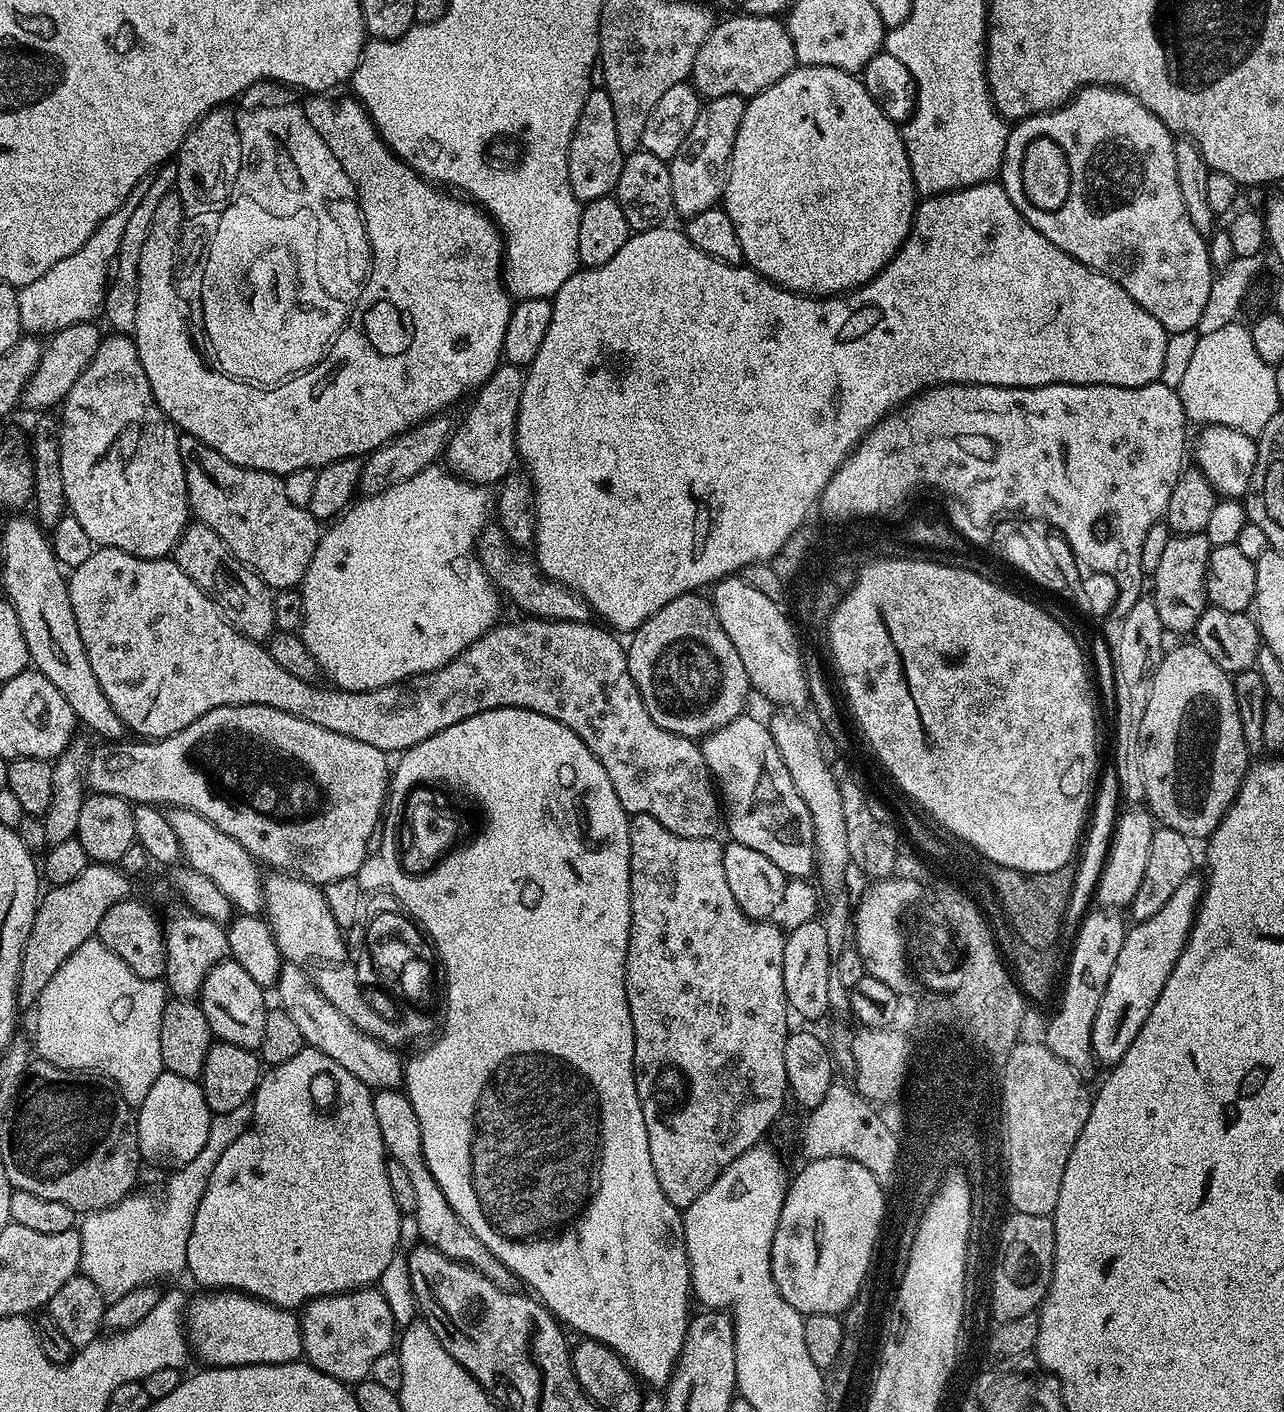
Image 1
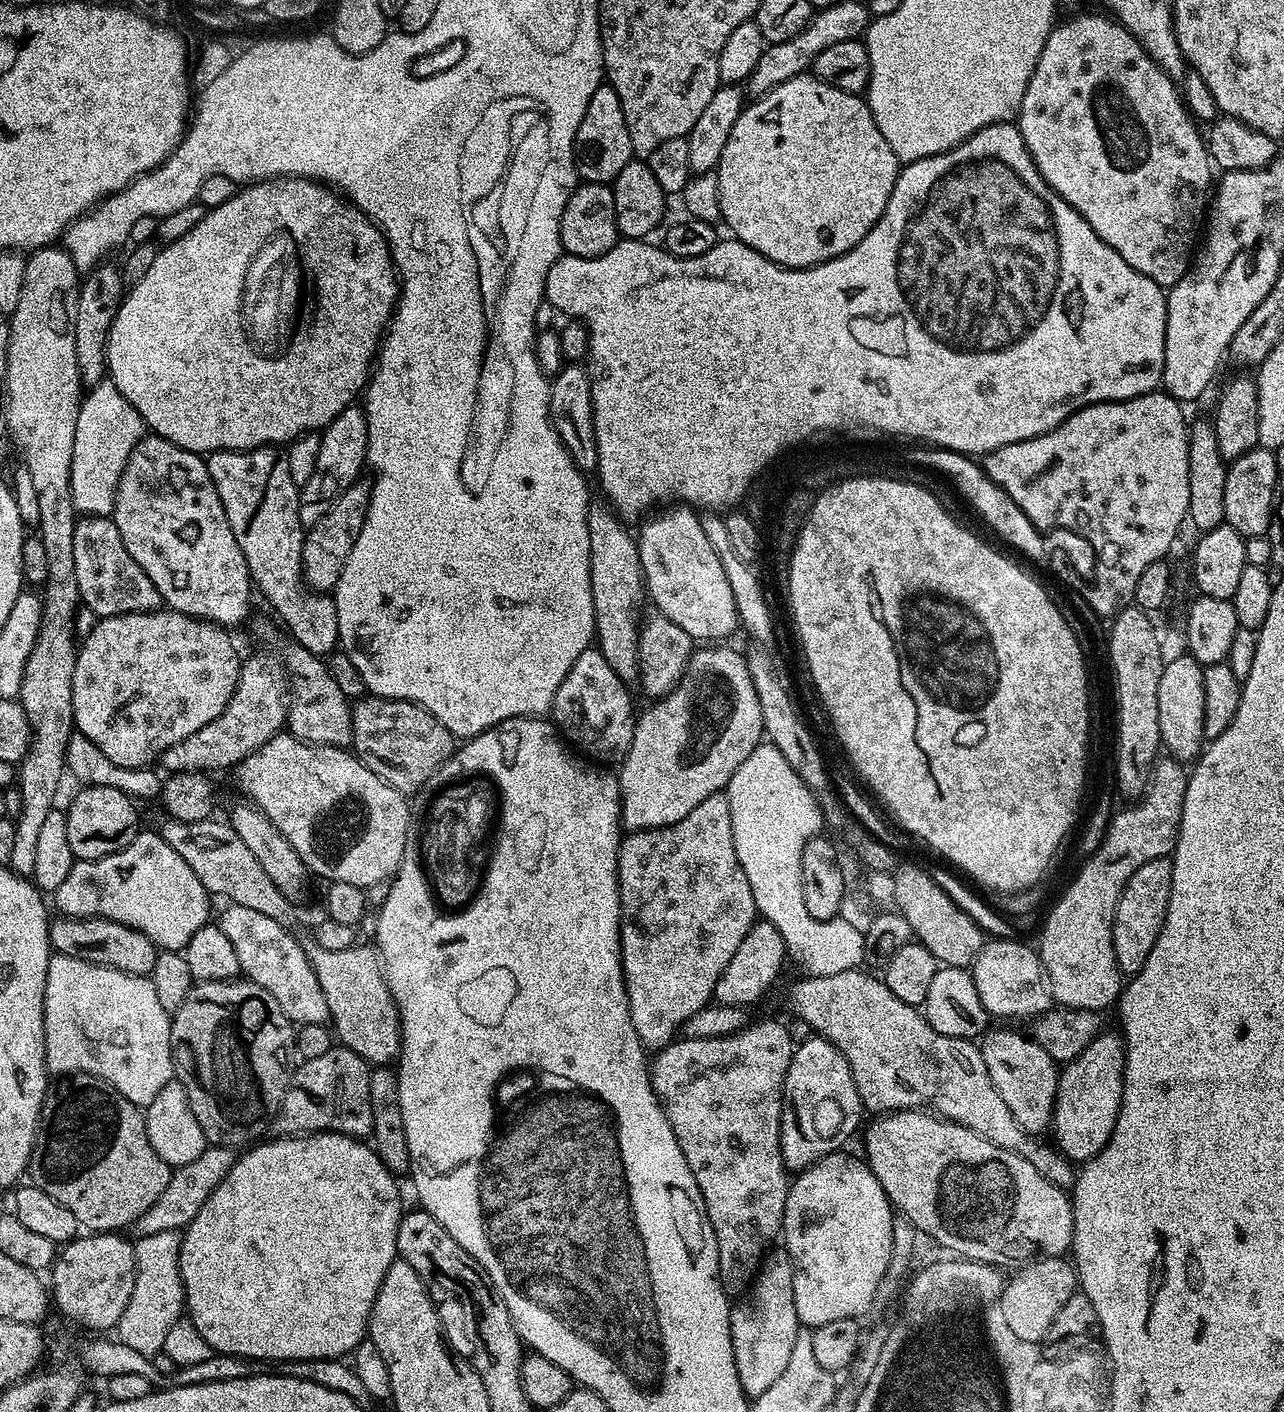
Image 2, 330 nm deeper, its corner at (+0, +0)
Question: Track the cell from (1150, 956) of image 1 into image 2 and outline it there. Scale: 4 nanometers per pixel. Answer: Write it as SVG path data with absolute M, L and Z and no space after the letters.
M1104 1030L1093 1036L1079 1049L1080 1056L1074 1057L1065 1068L1063 1065L1056 1081L1056 1105L1052 1107L1050 1132L1056 1135L1055 1147L1072 1162L1087 1162L1097 1156L1108 1144L1110 1134L1114 1130L1124 1089L1124 1042L1115 1031L1113 1032Z

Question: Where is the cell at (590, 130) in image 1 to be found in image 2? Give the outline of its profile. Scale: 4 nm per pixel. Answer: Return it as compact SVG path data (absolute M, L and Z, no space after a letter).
M605 82L598 90L594 90L594 95L590 97L590 106L586 106L586 114L582 114L582 122L578 126L576 145L572 151L577 177L589 184L611 185L618 174L622 174L622 166L633 159L630 130L626 130L622 102L618 102L618 94L614 94L612 85Z

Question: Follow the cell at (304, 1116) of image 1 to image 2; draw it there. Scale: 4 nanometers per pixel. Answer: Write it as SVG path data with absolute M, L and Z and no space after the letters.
M317 1132L308 1135L288 1134L276 1139L280 1140L265 1139L249 1147L243 1153L245 1156L233 1163L230 1174L222 1178L218 1190L214 1190L214 1194L206 1198L206 1206L202 1206L202 1210L198 1210L187 1228L183 1229L180 1277L184 1283L186 1316L194 1326L198 1326L198 1334L206 1338L213 1353L221 1356L241 1356L261 1362L344 1358L355 1352L360 1341L365 1339L374 1298L382 1286L382 1278L386 1278L386 1270L390 1270L393 1260L398 1256L396 1239L402 1207L400 1208L400 1188L396 1185L397 1177L380 1161L375 1147L354 1136L344 1136L341 1132Z

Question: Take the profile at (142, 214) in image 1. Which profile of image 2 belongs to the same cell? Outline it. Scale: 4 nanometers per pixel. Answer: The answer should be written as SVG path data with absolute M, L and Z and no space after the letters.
M105 378L87 389L80 401L78 426L74 426L74 458L70 466L70 490L77 513L85 517L105 516L115 509L118 482L132 452L145 439L144 420L122 398L118 386Z

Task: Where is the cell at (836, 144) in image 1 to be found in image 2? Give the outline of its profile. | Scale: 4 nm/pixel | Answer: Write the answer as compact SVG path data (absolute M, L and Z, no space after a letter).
M811 74L795 76L772 88L764 96L753 99L741 112L738 122L734 122L734 130L730 130L730 138L726 138L726 150L722 150L722 158L715 169L720 195L720 220L728 223L728 228L732 231L729 233L735 239L741 240L781 268L812 268L815 264L825 264L826 261L841 256L843 252L849 252L851 248L858 246L858 242L862 242L862 238L886 210L886 202L894 190L901 167L901 161L897 160L894 150L890 150L890 142L882 138L882 130L878 130L874 122L867 99L855 92L835 88Z

